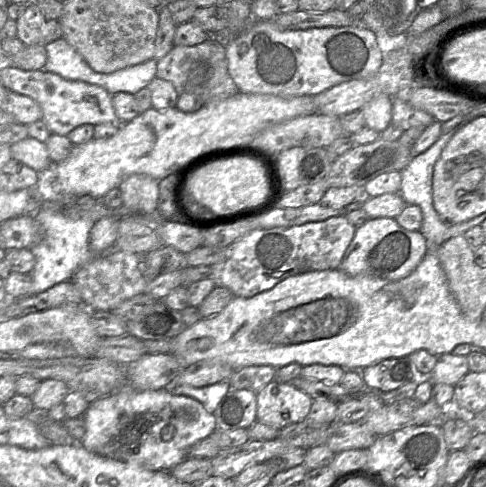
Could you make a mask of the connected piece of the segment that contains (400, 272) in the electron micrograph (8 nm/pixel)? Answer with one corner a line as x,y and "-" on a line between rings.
370,218
356,228
340,269
350,276
371,276
397,281
409,276
427,253
427,243
419,231
409,231
400,226
395,218

